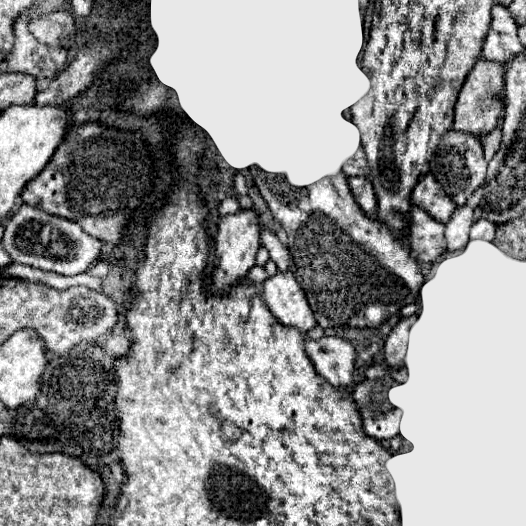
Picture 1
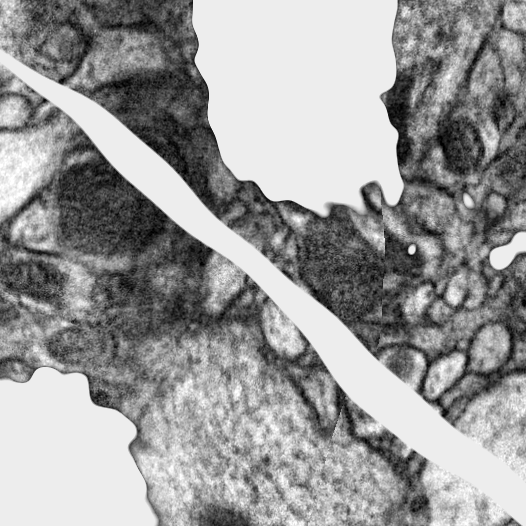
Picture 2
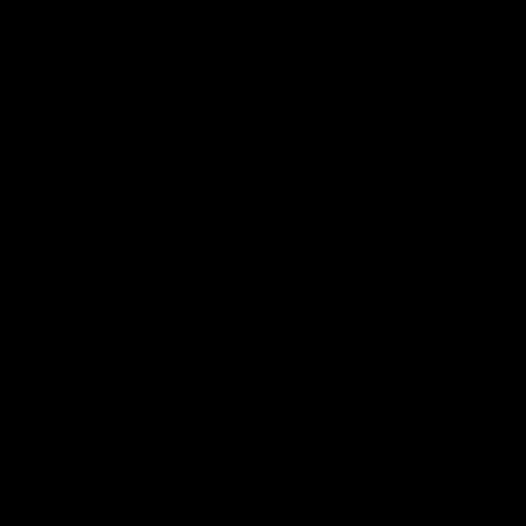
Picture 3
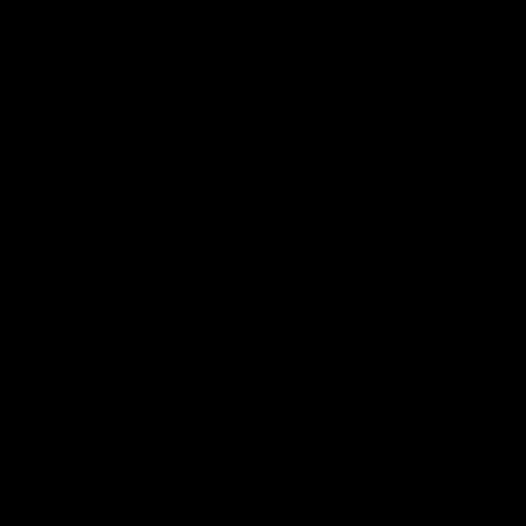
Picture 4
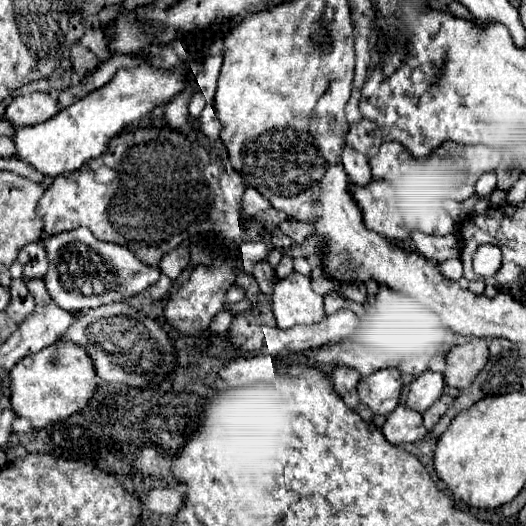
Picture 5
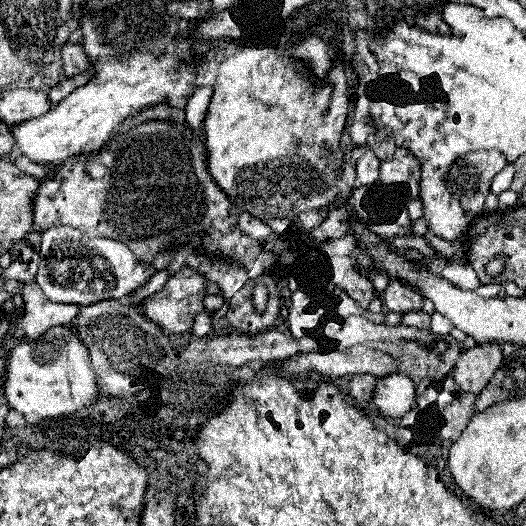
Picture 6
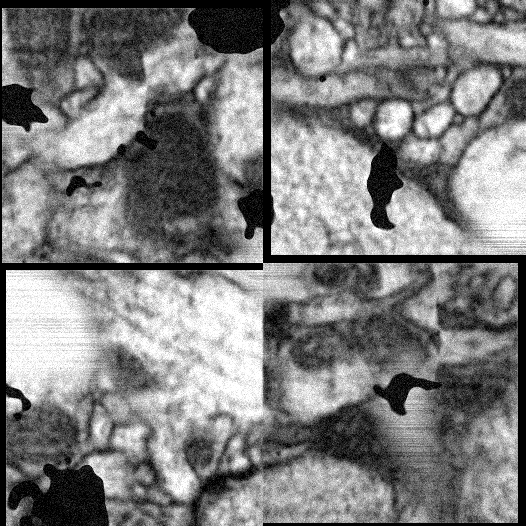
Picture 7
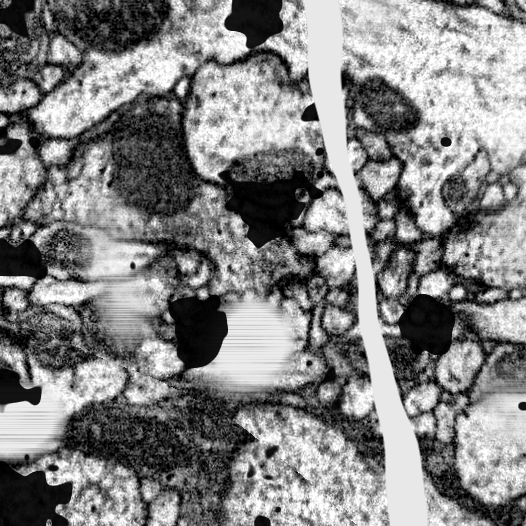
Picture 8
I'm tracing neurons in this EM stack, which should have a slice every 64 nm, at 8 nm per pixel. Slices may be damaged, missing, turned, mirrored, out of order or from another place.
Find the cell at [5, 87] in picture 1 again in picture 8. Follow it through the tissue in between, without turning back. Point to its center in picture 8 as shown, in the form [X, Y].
[15, 100]

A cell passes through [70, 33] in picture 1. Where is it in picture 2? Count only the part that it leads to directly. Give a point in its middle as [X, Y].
[65, 45]

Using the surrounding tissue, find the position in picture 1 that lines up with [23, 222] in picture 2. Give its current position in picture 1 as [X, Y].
[42, 187]

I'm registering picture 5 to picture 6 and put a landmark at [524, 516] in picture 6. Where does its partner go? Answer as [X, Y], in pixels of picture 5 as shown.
[512, 511]

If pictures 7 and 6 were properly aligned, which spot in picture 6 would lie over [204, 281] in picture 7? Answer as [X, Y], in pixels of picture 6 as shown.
[454, 35]

